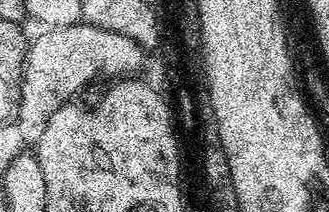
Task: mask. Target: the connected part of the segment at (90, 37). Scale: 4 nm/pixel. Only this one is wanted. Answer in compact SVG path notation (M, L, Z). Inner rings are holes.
M79 22L72 27L58 27L48 29L37 39L31 40L28 55L24 59L24 80L20 90L20 117L18 128L24 135L29 135L32 141L39 140L44 132L44 126L58 108L64 106L73 97L79 96L89 85L95 84L95 79L108 79L116 81L121 77L132 77L138 72L140 60L146 55L145 48L139 47L135 41L130 40L121 33L108 32L106 29L95 27L86 22Z

